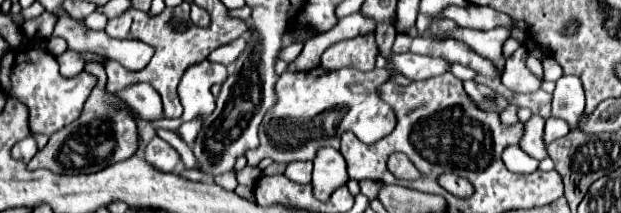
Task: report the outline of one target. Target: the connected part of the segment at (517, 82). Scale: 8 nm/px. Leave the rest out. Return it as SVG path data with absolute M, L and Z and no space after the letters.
M522 45L514 51L512 57L506 59L506 69L502 75L502 83L516 93L532 93L540 89L540 79L526 67L528 49Z

